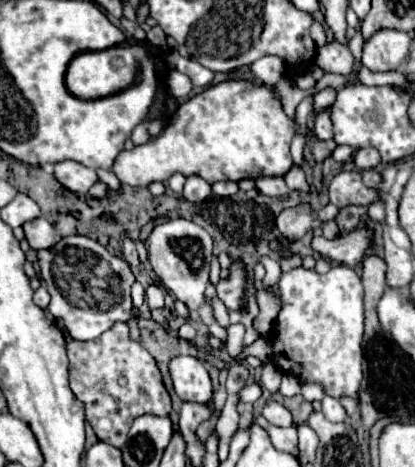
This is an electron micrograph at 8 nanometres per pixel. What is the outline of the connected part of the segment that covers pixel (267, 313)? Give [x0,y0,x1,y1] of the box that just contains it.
[254,289,280,335]

